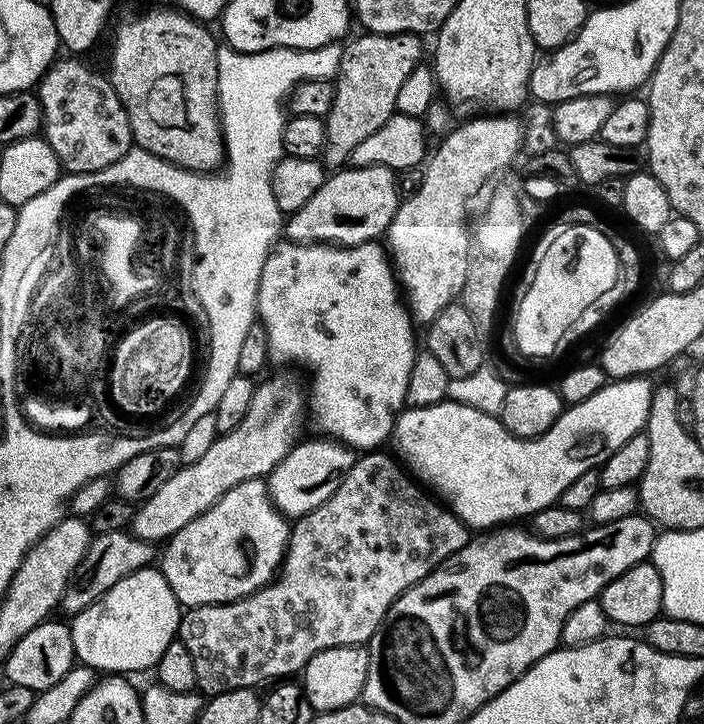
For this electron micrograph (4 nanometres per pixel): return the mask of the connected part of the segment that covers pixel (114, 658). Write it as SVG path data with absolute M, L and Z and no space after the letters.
M155 567L140 568L110 586L110 590L106 590L106 594L86 610L71 617L76 659L83 667L94 668L104 674L129 674L128 672L140 672L143 668L155 669L158 658L162 658L162 650L166 650L166 646L177 639L181 615L182 606L174 598L170 582L166 582L166 578Z

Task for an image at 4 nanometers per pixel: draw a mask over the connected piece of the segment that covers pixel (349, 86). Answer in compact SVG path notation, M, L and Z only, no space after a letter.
M414 32L402 34L360 34L357 40L349 39L343 45L340 53L340 68L334 77L336 89L334 90L334 102L330 106L328 115L324 117L326 126L326 142L322 153L322 160L329 169L339 170L349 163L354 150L365 138L370 138L382 122L397 115L396 103L398 102L398 90L402 90L406 78L421 63L420 55L424 48L420 45L421 37Z

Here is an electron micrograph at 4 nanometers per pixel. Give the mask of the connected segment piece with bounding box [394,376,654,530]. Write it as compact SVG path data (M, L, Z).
M635 376L629 380L605 383L590 398L565 407L564 413L558 422L554 422L554 426L550 426L550 430L541 436L533 436L531 440L510 434L510 430L502 426L499 418L482 410L474 410L465 404L445 402L425 408L408 408L401 412L396 419L394 441L396 440L396 448L400 451L399 459L406 465L407 471L421 485L431 489L463 524L472 530L491 530L519 521L516 520L519 516L531 518L538 510L557 503L561 499L560 495L575 480L582 479L591 468L592 471L599 469L606 458L618 450L618 446L630 442L634 434L645 431L654 391L652 382L643 376Z

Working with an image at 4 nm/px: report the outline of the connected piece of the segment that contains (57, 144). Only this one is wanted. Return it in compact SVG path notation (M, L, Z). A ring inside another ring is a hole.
M68 58L72 60L57 59L52 67L44 73L44 77L40 79L38 85L38 97L40 99L40 119L42 121L42 137L49 144L50 149L54 150L57 155L61 169L68 174L90 174L91 172L101 172L106 170L106 166L114 166L114 162L118 162L118 158L122 158L134 146L132 131L130 130L130 118L126 114L126 110L122 106L122 102L118 98L118 94L114 90L111 79L103 71L95 72L88 64L83 64L83 59Z

